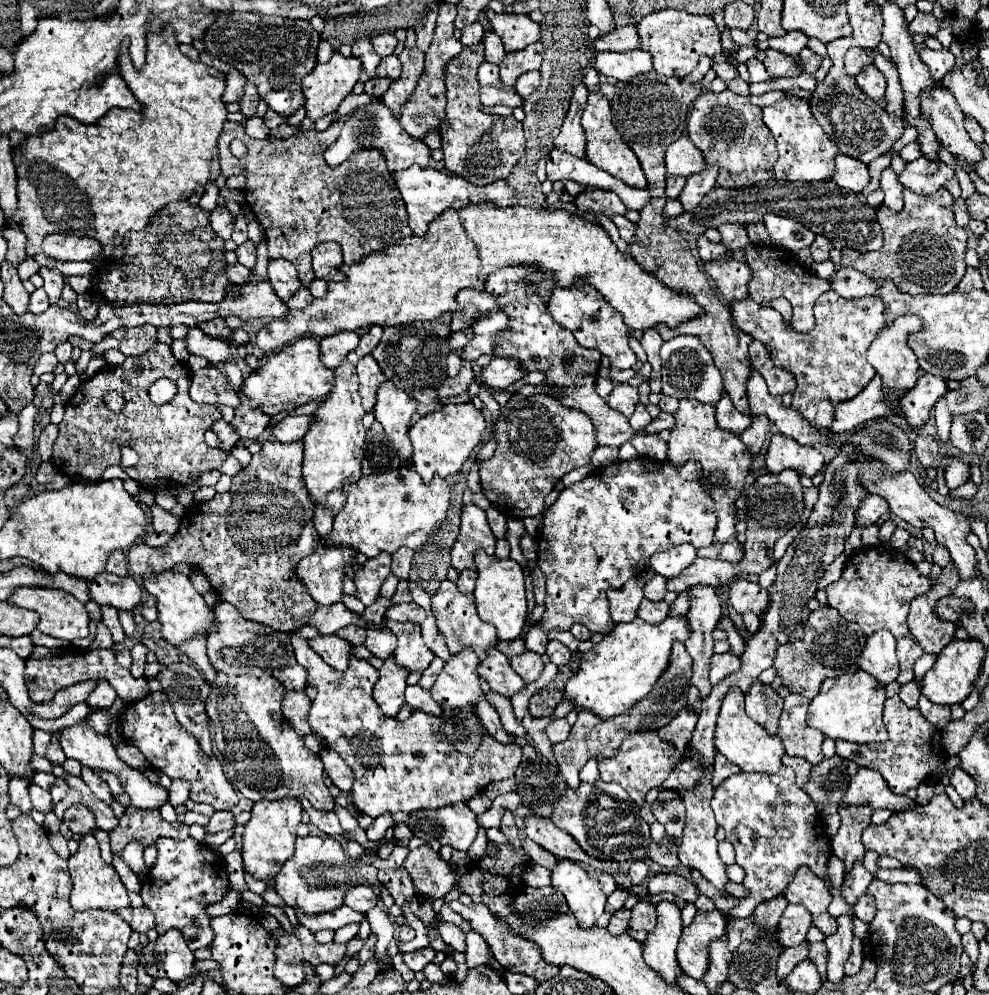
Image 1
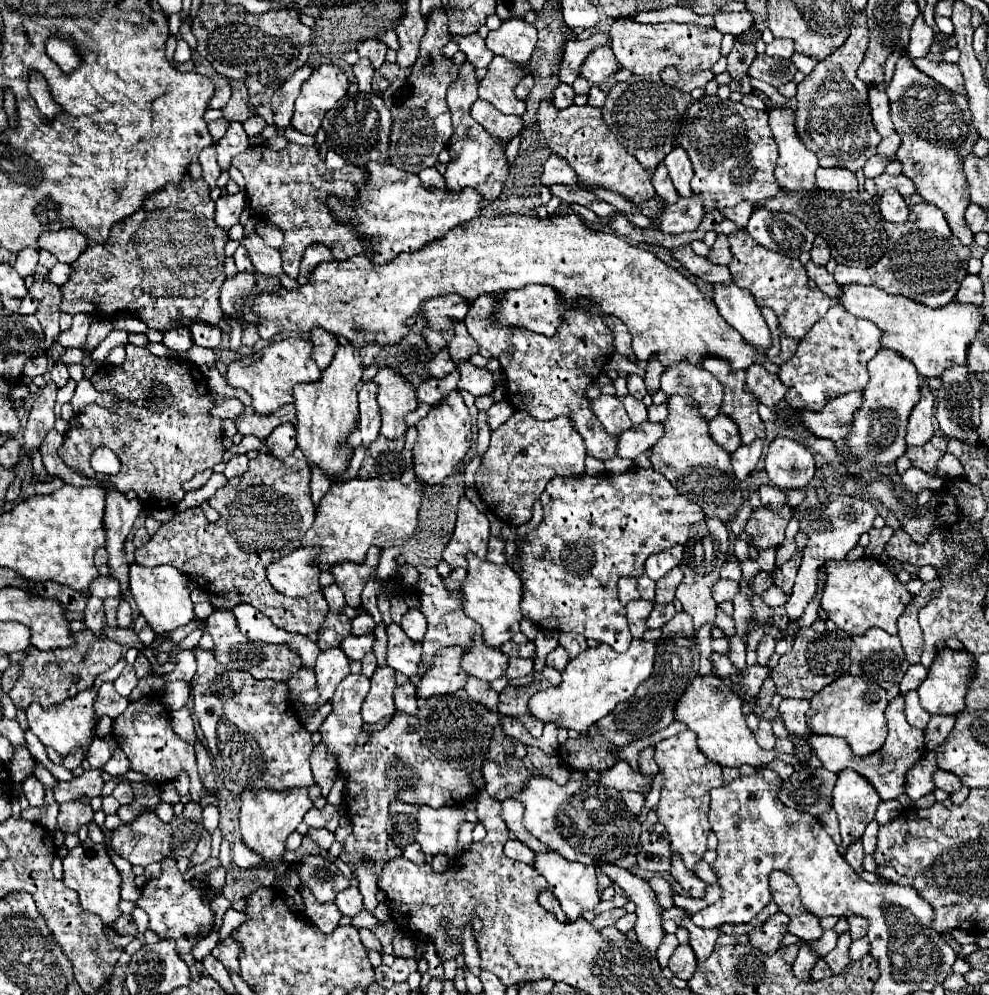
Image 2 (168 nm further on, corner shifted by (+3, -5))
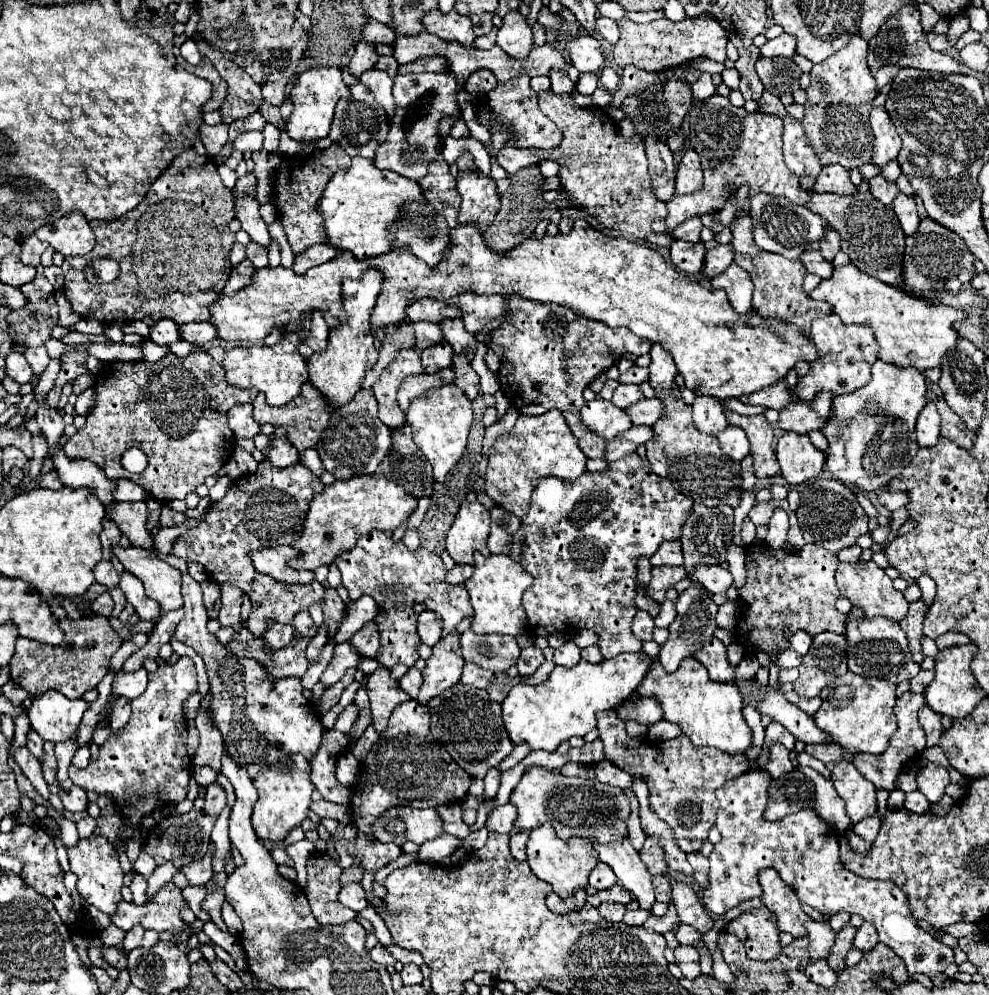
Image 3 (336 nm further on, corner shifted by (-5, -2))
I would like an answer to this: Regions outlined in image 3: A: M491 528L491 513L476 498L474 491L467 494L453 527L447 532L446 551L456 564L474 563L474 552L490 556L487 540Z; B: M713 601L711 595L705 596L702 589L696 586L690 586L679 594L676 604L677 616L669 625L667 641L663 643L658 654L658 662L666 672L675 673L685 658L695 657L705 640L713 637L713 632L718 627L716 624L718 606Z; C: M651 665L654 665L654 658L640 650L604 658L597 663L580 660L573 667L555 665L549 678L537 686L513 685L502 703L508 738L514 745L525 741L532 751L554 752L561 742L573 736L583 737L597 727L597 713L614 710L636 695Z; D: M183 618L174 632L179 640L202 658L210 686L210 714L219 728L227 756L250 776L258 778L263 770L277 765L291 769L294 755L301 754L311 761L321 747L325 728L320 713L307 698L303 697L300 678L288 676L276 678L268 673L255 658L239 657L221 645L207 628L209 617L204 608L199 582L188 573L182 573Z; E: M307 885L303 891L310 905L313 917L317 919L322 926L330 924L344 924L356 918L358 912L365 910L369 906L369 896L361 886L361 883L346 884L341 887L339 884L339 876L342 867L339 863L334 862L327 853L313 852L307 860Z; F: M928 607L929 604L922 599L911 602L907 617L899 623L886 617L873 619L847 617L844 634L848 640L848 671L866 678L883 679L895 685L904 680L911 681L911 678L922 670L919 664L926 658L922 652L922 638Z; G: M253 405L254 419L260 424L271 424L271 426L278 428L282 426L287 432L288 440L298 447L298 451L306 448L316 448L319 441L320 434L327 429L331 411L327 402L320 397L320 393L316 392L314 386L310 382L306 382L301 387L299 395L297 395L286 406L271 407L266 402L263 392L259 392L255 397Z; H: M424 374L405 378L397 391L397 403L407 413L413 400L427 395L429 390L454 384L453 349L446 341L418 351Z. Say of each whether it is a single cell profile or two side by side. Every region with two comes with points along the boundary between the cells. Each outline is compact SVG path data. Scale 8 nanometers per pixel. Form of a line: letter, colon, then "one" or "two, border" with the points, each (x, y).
A: one
B: one
C: one
D: one
E: two, border (341, 887), (337, 898), (356, 913)
F: two, border (899, 623), (898, 625), (907, 640), (907, 650), (918, 664)
G: one
H: two, border (451, 367), (439, 369), (432, 373), (424, 373)

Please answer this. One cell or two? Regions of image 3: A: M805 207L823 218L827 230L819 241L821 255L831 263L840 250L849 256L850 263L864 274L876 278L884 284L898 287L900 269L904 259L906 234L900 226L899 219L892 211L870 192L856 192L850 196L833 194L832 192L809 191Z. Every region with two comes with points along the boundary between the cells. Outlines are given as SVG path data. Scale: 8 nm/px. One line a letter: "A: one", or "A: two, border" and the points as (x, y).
A: two, border (827, 229), (832, 228), (838, 234), (840, 249)

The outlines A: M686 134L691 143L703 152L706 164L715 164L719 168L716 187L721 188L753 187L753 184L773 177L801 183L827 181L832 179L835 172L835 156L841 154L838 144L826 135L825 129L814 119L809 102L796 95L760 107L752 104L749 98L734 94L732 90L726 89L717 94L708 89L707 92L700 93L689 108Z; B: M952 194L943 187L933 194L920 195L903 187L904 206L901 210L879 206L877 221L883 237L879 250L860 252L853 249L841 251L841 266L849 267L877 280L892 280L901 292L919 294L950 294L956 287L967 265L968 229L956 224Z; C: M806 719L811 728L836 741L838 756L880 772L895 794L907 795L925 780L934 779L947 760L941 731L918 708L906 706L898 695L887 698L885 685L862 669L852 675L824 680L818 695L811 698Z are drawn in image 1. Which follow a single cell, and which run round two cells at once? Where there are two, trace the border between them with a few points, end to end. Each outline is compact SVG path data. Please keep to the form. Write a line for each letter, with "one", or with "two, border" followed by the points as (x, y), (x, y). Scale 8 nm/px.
A: two, border (763, 107), (762, 120), (776, 143), (778, 155), (772, 167), (773, 176)
B: one
C: two, border (887, 698), (882, 711), (887, 731), (887, 738), (884, 741), (836, 741)

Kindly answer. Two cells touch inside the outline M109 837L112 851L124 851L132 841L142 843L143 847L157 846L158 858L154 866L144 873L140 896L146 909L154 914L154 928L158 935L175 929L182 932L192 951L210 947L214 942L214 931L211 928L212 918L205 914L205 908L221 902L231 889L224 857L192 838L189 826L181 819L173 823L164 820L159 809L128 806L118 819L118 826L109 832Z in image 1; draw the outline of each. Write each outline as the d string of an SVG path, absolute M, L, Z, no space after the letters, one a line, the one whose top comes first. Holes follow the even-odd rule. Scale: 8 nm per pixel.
M128 806L122 817L118 819L118 826L109 832L112 851L124 851L129 842L137 841L143 847L157 843L161 837L175 840L185 840L190 836L189 826L181 819L167 822L160 815L159 809L140 809Z
M191 835L185 840L161 837L155 846L158 858L154 866L144 873L140 896L146 909L154 914L156 932L162 935L171 929L179 930L192 951L210 947L214 942L214 931L212 918L205 914L205 908L221 902L231 889L224 857Z

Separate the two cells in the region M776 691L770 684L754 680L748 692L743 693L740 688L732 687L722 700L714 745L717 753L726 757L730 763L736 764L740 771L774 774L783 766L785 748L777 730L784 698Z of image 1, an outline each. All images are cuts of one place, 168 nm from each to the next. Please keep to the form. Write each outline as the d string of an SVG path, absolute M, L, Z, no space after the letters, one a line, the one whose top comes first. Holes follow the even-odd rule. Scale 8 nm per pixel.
M754 680L745 693L745 711L752 714L754 722L768 729L772 735L777 735L778 721L784 704L784 698L776 691L770 684Z
M737 687L730 688L722 700L715 729L714 745L717 753L722 754L730 763L736 764L740 771L746 773L774 774L783 766L782 758L785 755L785 748L783 748L782 739L754 722L752 714L745 711L745 693Z

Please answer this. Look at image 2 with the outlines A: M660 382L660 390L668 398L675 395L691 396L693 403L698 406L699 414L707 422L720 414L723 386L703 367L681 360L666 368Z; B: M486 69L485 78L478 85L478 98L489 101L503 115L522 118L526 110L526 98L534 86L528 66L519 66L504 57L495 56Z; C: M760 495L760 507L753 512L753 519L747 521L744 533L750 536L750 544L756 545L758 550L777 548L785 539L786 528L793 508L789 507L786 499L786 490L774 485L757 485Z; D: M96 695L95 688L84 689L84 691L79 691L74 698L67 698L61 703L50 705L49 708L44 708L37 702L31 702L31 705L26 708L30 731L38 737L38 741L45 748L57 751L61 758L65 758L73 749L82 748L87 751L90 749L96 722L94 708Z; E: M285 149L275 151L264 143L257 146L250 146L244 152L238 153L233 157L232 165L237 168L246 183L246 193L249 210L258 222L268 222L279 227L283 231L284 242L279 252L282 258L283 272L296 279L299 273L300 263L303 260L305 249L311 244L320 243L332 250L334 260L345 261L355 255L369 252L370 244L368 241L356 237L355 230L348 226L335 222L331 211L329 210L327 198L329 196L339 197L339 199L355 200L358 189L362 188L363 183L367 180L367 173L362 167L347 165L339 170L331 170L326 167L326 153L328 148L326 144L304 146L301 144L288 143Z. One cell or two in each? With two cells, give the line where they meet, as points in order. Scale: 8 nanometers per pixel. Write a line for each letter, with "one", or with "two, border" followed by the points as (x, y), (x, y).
A: one
B: two, border (528, 73), (517, 83), (513, 91), (517, 97), (525, 100)
C: one
D: one
E: one

